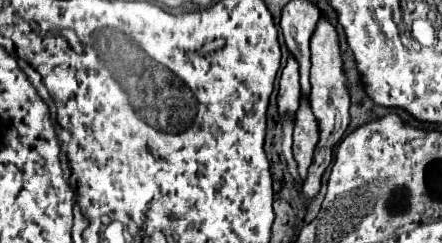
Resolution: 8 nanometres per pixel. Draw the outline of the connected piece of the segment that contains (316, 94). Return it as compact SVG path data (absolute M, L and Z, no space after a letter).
M325 18L319 20L317 30L311 38L311 64L313 64L311 66L311 110L319 122L319 142L315 146L313 164L309 166L309 176L301 188L301 196L303 196L305 204L309 204L317 196L317 192L321 188L321 176L331 162L333 148L339 144L339 140L343 138L347 124L349 124L349 90L347 90L345 74L343 74L341 56L339 56L337 32Z

